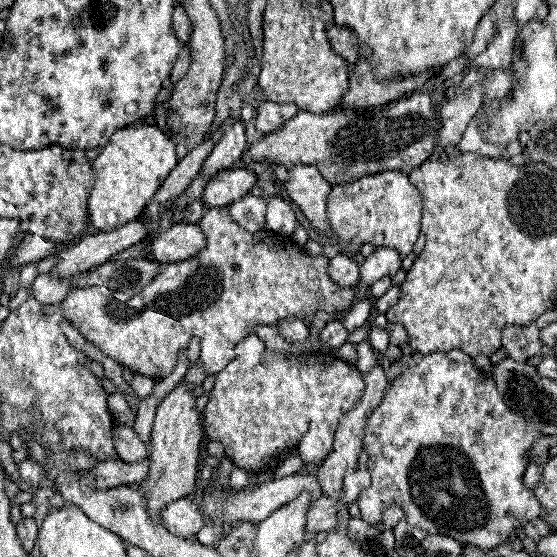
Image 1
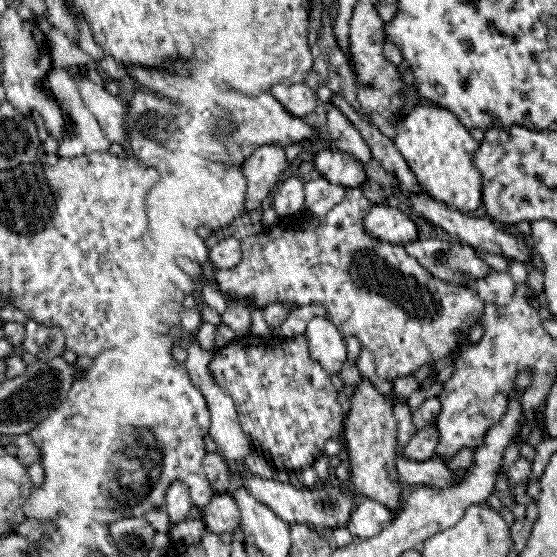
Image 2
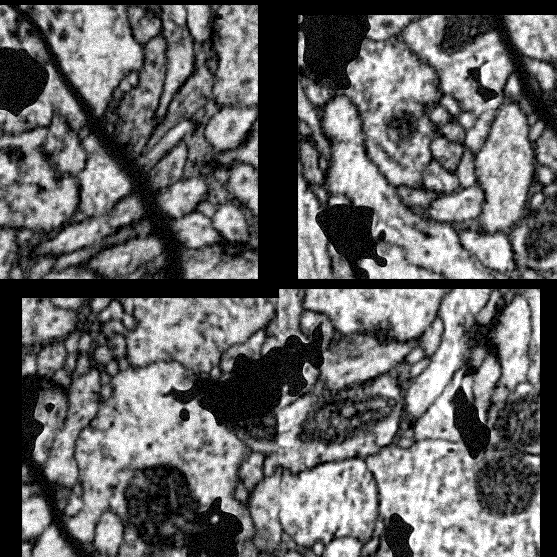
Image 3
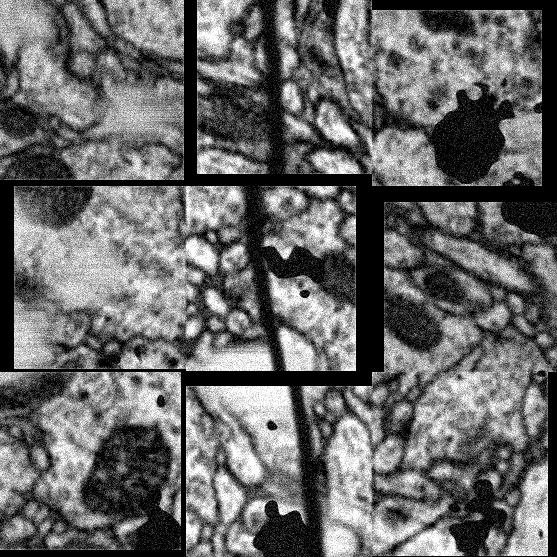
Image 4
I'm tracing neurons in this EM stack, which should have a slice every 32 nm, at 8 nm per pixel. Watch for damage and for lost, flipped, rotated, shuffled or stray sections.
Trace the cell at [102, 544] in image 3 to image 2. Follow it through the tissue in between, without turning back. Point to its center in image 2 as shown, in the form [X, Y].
[179, 503]

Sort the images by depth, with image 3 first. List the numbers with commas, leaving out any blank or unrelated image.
3, 2, 1, 4

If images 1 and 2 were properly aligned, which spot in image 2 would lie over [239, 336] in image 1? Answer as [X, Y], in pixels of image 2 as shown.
[332, 317]

